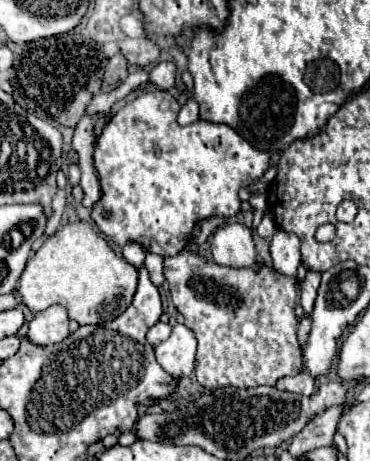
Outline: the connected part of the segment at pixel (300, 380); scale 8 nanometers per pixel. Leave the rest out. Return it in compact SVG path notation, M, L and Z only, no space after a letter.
M296 374L296 376L284 376L276 382L276 388L298 392L298 394L312 394L314 392L314 380L308 378L308 374Z

